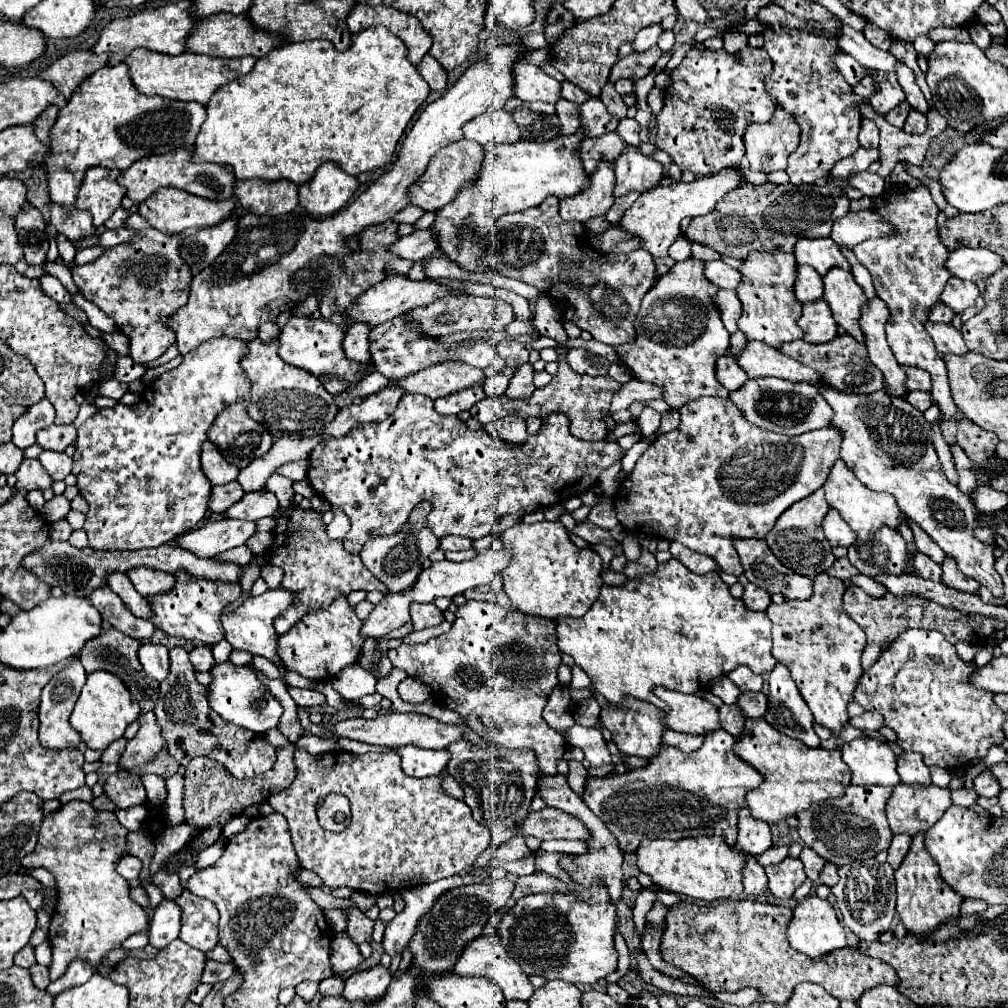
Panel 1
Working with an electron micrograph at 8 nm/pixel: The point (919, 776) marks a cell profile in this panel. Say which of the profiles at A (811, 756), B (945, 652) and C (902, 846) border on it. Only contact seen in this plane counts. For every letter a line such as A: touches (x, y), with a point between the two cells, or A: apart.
A: apart
B: touches (920, 754)
C: apart

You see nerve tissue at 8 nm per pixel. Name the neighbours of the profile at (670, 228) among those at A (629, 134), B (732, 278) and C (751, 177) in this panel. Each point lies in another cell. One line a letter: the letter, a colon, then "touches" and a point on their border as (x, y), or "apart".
A: apart
B: apart
C: touches (740, 174)

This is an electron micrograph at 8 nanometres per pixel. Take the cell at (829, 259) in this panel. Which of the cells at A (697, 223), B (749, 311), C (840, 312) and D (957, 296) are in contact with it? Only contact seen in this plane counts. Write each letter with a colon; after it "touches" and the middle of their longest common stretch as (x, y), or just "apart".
A: touches (807, 237)
B: touches (794, 258)
C: touches (833, 266)
D: apart

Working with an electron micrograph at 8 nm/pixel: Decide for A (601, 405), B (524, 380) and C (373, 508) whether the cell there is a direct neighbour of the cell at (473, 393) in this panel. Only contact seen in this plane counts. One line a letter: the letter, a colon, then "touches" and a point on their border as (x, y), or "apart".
A: touches (476, 403)
B: apart
C: touches (440, 413)

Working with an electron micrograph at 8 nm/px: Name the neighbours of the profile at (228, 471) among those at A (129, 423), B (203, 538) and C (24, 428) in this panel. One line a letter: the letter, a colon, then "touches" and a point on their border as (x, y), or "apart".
A: touches (200, 464)
B: apart
C: apart

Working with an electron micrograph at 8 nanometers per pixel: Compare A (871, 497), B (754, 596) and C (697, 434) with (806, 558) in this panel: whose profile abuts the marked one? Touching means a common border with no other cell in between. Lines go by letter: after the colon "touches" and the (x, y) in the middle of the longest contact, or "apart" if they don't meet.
A: touches (824, 498)
B: apart
C: touches (789, 507)

